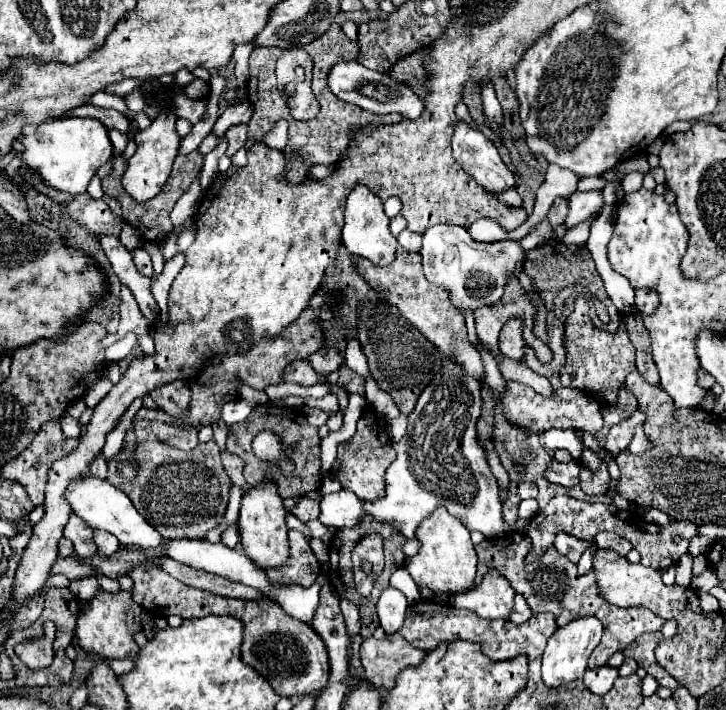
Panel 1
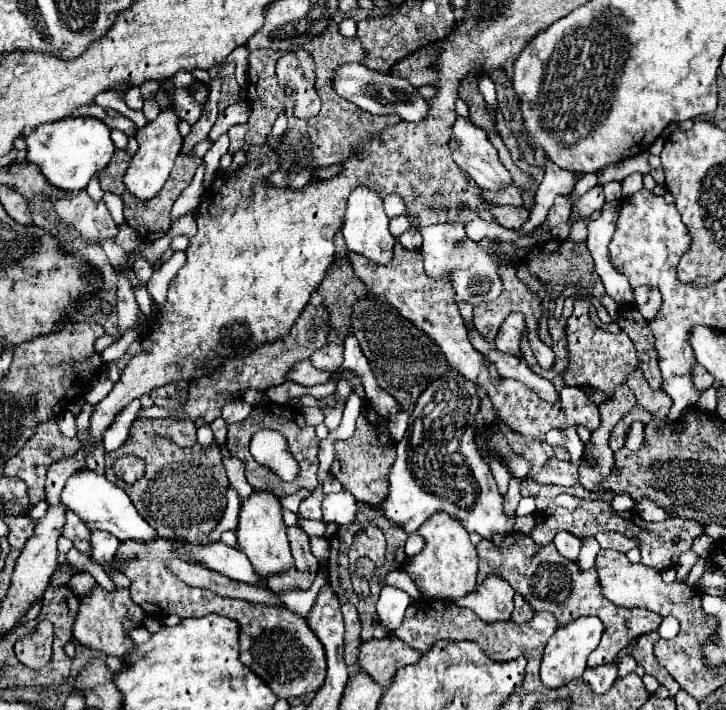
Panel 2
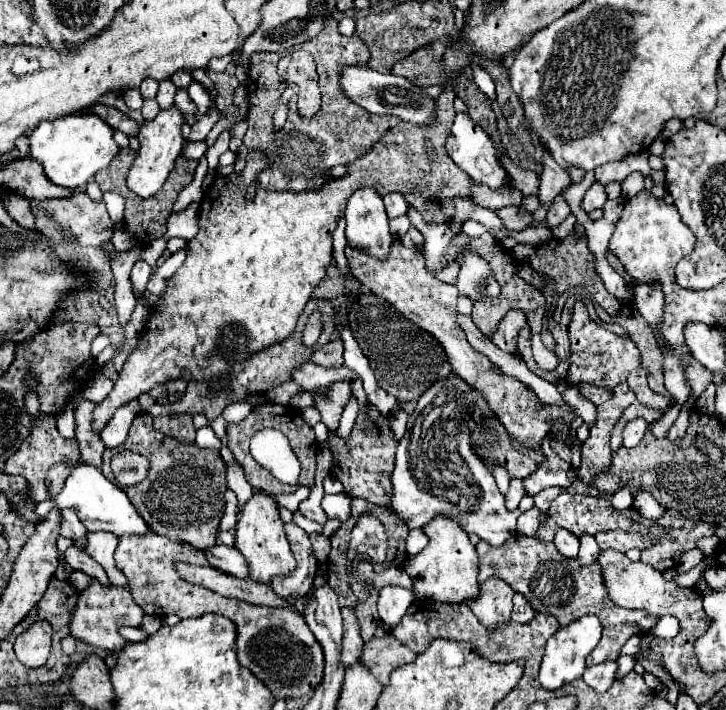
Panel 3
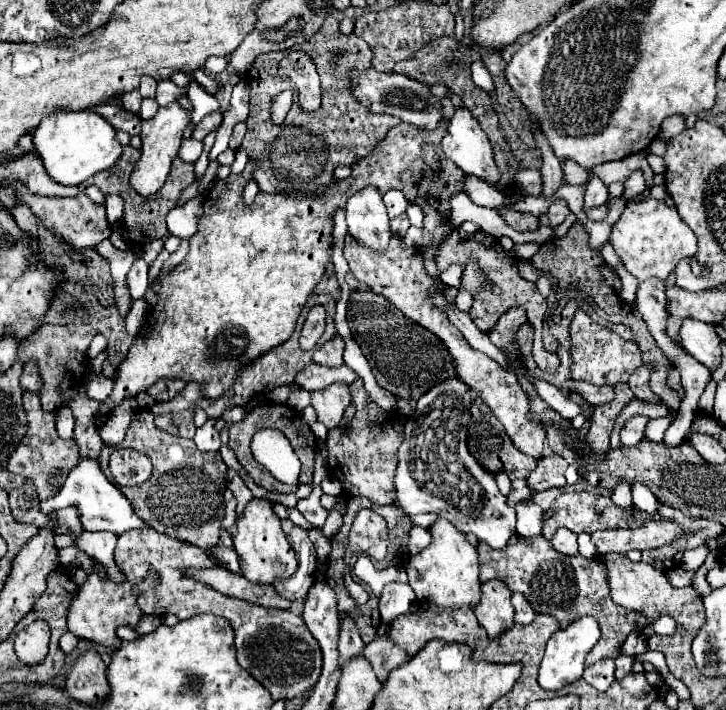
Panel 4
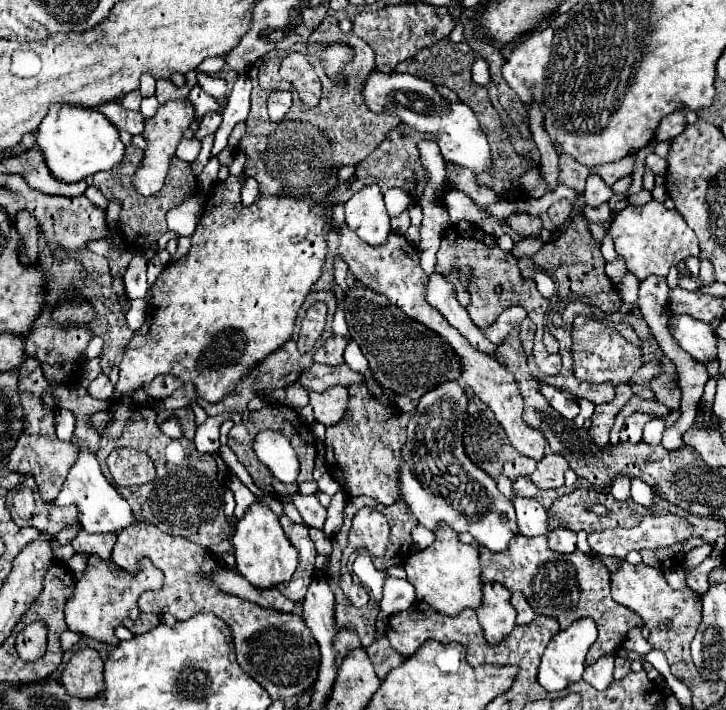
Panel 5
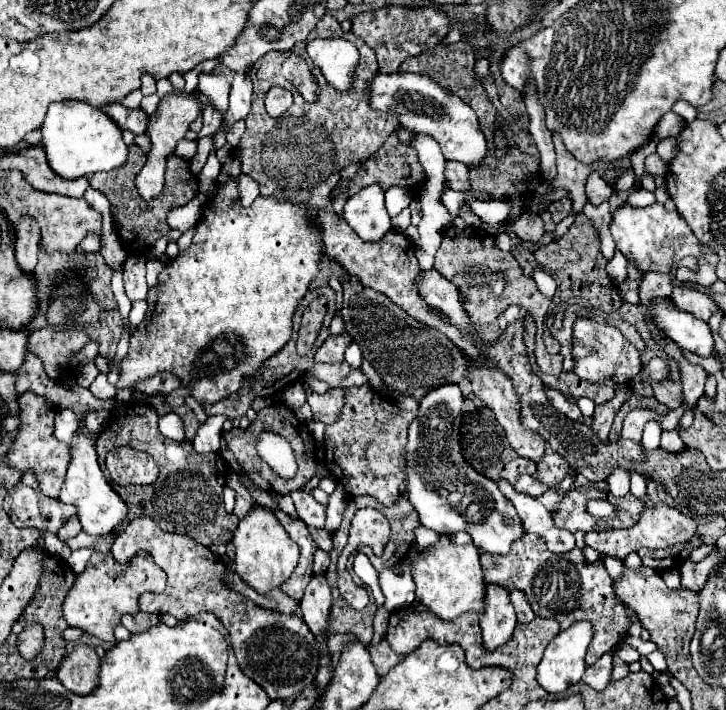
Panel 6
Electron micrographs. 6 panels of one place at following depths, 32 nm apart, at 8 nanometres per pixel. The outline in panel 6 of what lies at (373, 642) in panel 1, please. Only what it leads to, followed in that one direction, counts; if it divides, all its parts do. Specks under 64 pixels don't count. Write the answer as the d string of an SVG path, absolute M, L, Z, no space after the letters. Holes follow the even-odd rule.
M380 640L376 646L370 646L368 650L370 650L372 664L376 666L378 676L384 676L390 668L394 668L400 662L400 656L390 648L386 640Z

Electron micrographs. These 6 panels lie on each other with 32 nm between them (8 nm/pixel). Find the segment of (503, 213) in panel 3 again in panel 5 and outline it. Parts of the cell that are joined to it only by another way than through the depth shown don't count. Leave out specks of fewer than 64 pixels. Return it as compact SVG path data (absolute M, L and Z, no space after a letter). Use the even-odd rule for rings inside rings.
M514 212L506 218L506 222L518 232L518 234L524 234L524 236L538 236L540 228L542 228L542 222L538 216L530 216L530 214L520 214L520 212Z

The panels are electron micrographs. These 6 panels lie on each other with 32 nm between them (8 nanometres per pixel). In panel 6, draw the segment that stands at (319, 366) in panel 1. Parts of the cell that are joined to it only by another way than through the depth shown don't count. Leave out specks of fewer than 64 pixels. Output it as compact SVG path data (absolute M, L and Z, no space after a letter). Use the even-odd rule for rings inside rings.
M340 334L340 336L328 336L328 340L316 350L314 360L316 362L328 362L328 364L338 364L344 362L344 350L346 346L352 342L352 338L348 334Z

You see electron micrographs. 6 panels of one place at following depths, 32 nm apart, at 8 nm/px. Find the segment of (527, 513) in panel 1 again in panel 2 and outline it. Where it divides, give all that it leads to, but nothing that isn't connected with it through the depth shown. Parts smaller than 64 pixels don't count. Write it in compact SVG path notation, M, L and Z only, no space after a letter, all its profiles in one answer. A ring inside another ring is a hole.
M448 366L446 376L434 380L424 390L422 398L418 398L416 408L410 414L408 430L396 444L398 456L388 472L388 496L372 508L400 526L406 534L416 532L430 514L446 510L452 518L458 518L468 532L478 532L494 544L502 542L502 538L512 532L517 516L536 511L534 497L526 497L520 501L513 517L504 514L504 498L474 442L472 422L478 408L478 386L456 368Z

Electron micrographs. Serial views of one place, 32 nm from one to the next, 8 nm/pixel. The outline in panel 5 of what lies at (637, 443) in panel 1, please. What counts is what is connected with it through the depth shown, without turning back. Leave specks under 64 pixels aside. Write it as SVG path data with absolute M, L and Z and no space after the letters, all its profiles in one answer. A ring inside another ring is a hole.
M636 412L636 414L628 416L626 422L624 422L624 426L622 426L622 430L620 430L620 442L630 442L630 444L640 442L642 440L642 428L644 428L644 424L648 420L652 420L650 414Z

